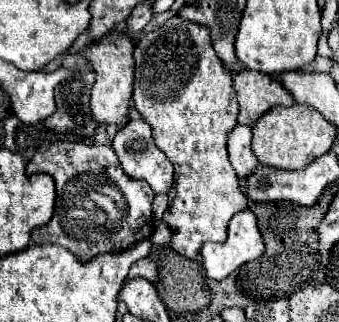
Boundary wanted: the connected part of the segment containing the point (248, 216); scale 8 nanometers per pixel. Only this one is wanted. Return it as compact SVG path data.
M252 210L238 212L228 226L228 240L224 244L206 242L202 246L204 270L212 280L228 278L238 266L256 260L264 254L262 234Z

